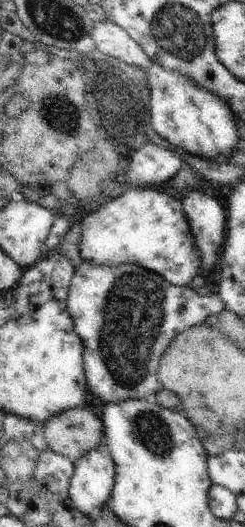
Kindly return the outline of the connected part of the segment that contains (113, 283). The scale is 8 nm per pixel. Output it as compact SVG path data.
M82 262L74 270L67 296L67 308L73 319L75 332L84 344L83 360L88 392L101 404L113 404L122 400L149 400L162 388L157 378L161 355L176 336L191 328L214 322L215 316L225 310L219 295L199 296L187 286L179 288L167 282L163 276L137 264L121 266L95 266Z

